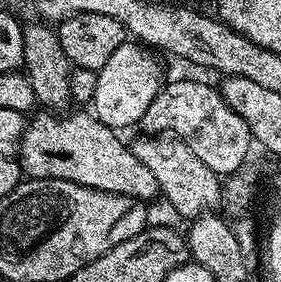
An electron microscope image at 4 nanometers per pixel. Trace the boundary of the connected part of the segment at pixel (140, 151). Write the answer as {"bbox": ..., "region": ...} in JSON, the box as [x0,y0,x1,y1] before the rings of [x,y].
{"bbox":[130,135,223,220],"region":[[[166,135],[142,137],[132,141],[130,146],[134,155],[142,164],[148,166],[156,177],[161,196],[176,209],[179,218],[193,220],[203,214],[203,211],[215,210],[223,202],[221,178],[197,157],[193,146],[187,140],[184,142]]]}

